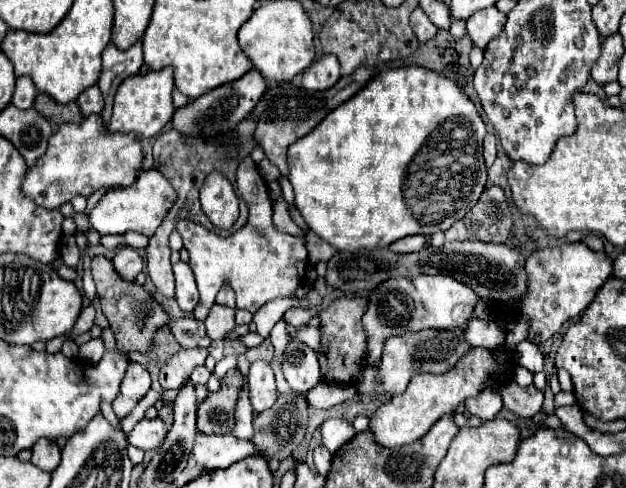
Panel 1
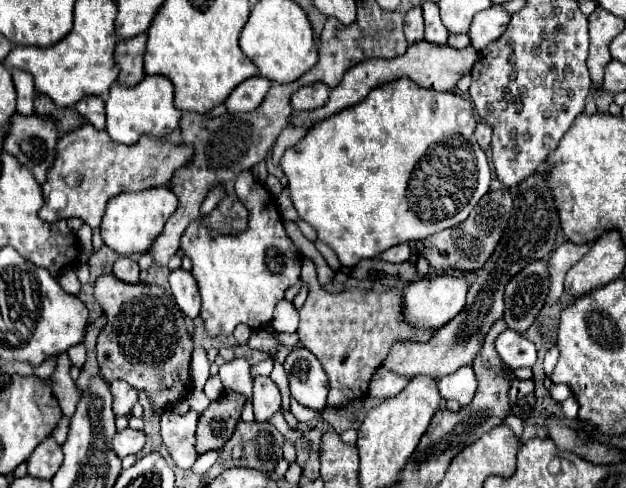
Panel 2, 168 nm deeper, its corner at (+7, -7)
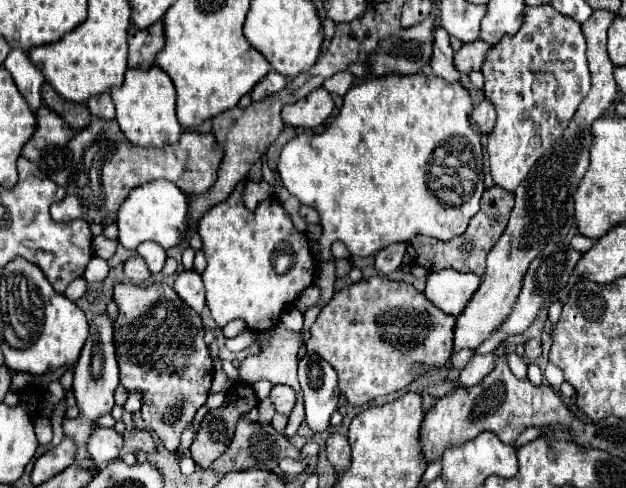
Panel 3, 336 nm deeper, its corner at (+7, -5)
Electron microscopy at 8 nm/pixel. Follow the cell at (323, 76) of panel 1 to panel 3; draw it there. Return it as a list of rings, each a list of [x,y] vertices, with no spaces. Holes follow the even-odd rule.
[[[318,88],[300,102],[284,106],[282,120],[292,128],[316,128],[332,114],[332,110],[334,110],[334,100],[330,92]]]

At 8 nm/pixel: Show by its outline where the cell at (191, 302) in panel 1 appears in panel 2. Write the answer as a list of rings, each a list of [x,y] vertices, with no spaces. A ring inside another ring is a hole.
[[[178,268],[174,272],[170,272],[170,290],[172,296],[178,304],[178,308],[188,316],[188,318],[196,318],[200,312],[200,296],[198,296],[198,286],[196,280],[192,278],[190,272]]]

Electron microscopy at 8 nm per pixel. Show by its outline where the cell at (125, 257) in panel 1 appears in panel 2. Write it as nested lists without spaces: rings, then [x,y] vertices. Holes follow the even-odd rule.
[[[120,256],[116,262],[114,262],[114,270],[112,274],[122,280],[122,282],[128,282],[128,284],[136,284],[138,282],[138,262],[134,258],[126,258],[126,256]]]

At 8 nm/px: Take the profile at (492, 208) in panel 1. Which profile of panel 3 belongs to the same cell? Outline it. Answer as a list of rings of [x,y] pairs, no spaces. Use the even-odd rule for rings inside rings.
[[[492,186],[486,188],[482,194],[482,204],[480,204],[480,212],[472,218],[466,234],[450,240],[450,242],[440,242],[436,238],[428,238],[428,236],[416,236],[408,242],[408,254],[412,258],[412,264],[424,266],[428,272],[436,272],[442,268],[454,268],[460,272],[472,272],[482,276],[486,270],[486,254],[492,250],[494,242],[502,236],[510,212],[514,206],[514,196],[508,194],[506,190]]]

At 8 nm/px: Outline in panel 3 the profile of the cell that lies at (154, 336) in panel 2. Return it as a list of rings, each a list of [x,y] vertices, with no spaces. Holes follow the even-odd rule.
[[[116,284],[114,300],[120,306],[114,328],[120,384],[128,392],[136,388],[144,392],[142,420],[162,440],[162,444],[174,452],[180,444],[184,426],[188,426],[196,410],[206,402],[214,378],[214,362],[210,358],[208,344],[204,342],[202,320],[168,284],[152,284],[146,288]],[[178,400],[184,400],[180,420],[174,424],[164,424],[162,414]]]

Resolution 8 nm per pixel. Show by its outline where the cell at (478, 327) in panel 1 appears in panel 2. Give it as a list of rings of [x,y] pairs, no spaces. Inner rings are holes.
[[[504,330],[494,340],[494,348],[496,348],[498,356],[502,358],[502,362],[512,370],[516,370],[516,368],[532,368],[534,362],[536,362],[534,344],[530,340],[526,340],[518,332]]]

